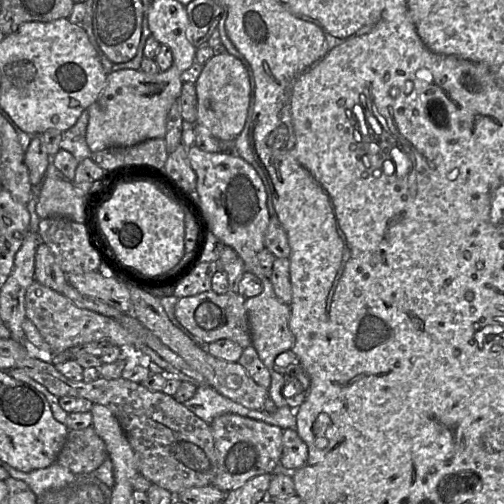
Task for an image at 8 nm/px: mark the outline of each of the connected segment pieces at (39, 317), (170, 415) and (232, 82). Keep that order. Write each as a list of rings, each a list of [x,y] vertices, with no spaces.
[[[33,281],[26,292],[25,316],[32,321],[49,344],[52,354],[64,354],[72,347],[91,342],[109,342],[131,355],[132,361],[140,356],[134,350],[134,337],[117,320],[74,305],[62,293]]]
[[[32,354],[17,362],[16,368],[24,371],[26,375],[46,387],[58,398],[66,396],[85,398],[93,404],[109,408],[121,425],[134,451],[139,474],[151,481],[152,484],[168,490],[174,496],[193,487],[212,485],[217,472],[217,458],[211,427],[182,403],[177,402],[173,396],[162,391],[151,391],[141,383],[135,383],[122,377],[118,379],[99,377],[92,382],[72,381],[57,371],[54,361],[50,357],[40,354]]]
[[[216,53],[204,65],[196,83],[197,125],[204,126],[219,141],[235,141],[248,115],[250,79],[244,64],[235,56]]]

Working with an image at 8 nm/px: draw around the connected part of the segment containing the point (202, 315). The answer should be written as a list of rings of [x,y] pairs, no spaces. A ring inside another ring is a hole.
[[[209,290],[195,296],[180,298],[175,306],[175,316],[180,324],[203,345],[219,339],[229,339],[244,349],[252,345],[245,308],[246,299],[240,293],[228,291],[225,294],[217,294],[213,290]]]

